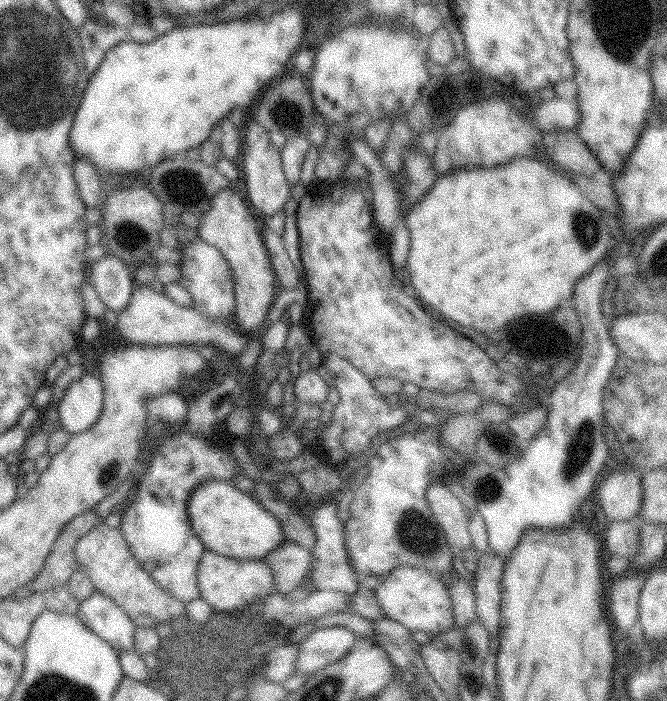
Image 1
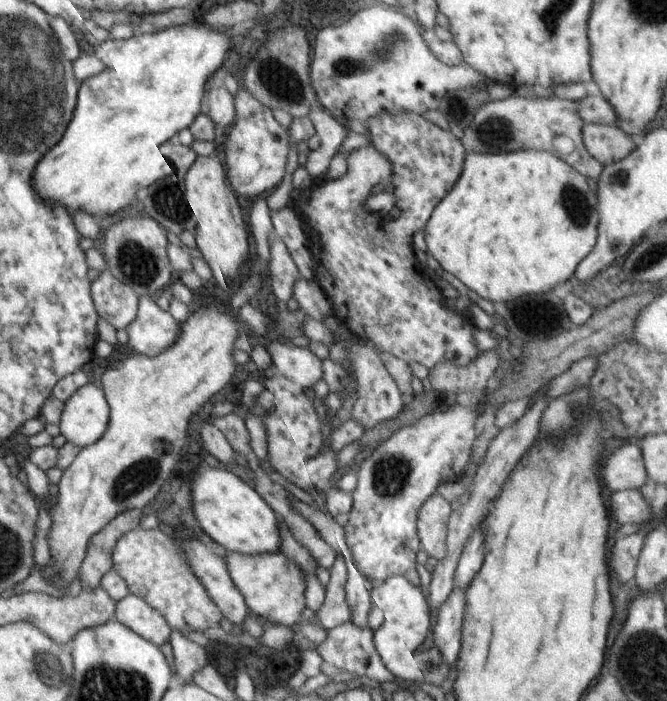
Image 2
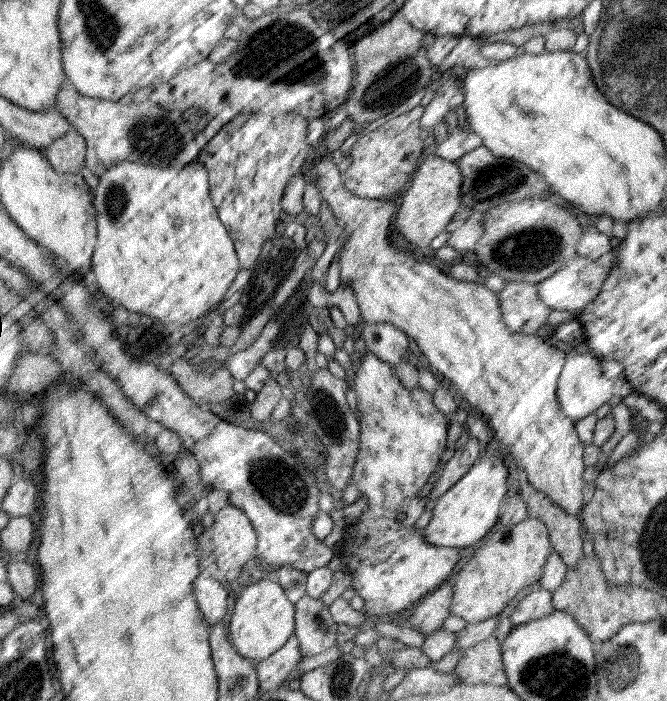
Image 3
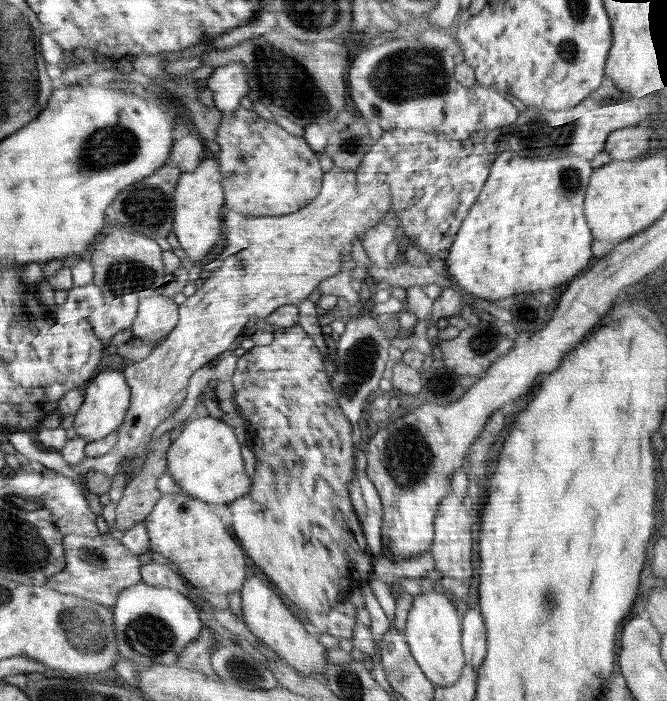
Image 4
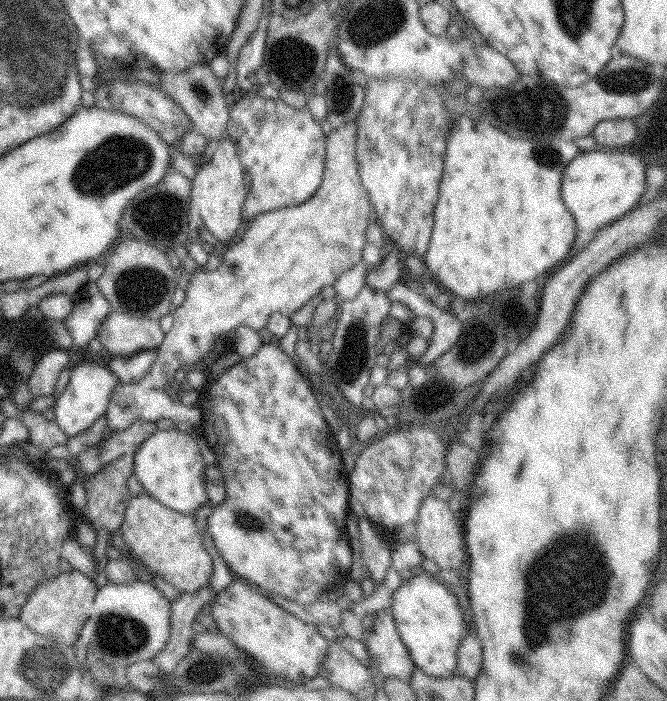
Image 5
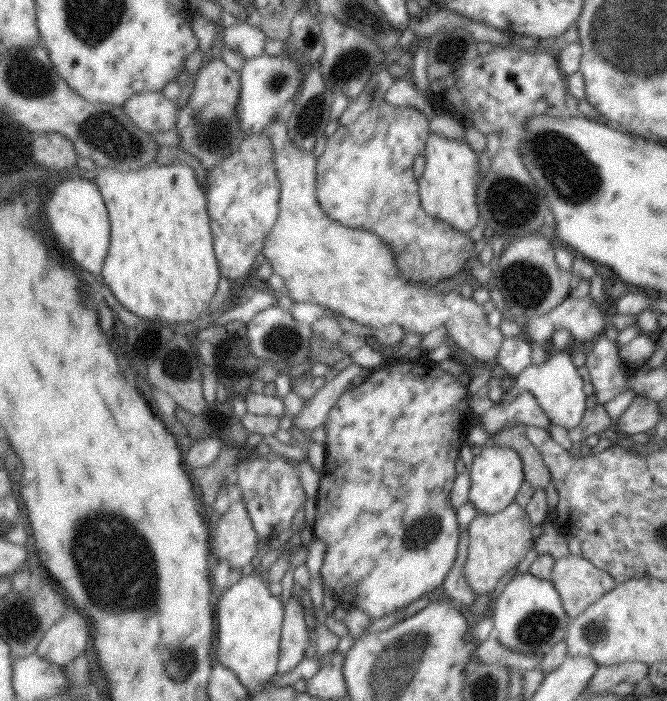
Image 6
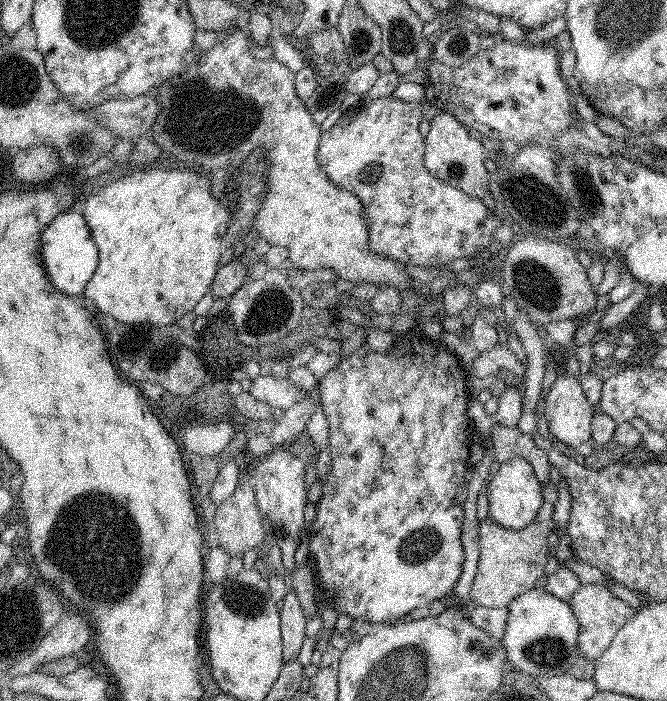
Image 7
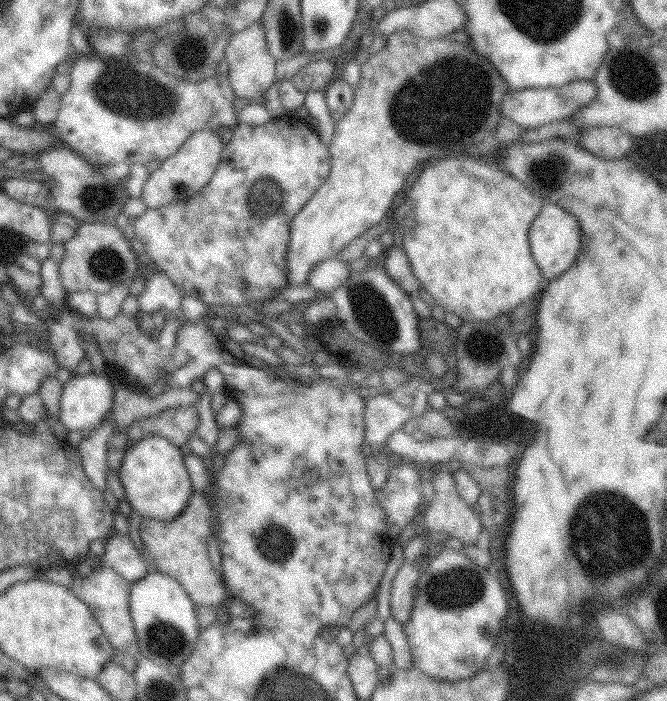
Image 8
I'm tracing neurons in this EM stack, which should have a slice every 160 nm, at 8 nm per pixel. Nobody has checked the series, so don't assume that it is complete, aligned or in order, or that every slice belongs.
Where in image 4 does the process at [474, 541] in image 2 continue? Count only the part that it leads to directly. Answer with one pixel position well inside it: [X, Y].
[474, 632]

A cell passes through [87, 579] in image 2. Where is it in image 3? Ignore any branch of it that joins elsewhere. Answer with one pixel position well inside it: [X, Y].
[563, 533]

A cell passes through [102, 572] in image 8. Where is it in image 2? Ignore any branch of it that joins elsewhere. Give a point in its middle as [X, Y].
[63, 618]

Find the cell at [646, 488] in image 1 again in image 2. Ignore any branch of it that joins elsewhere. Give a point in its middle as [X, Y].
[661, 452]

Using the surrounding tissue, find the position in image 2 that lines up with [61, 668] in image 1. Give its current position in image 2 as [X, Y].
[98, 675]

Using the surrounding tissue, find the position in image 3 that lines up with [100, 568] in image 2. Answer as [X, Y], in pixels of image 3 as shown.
[576, 561]

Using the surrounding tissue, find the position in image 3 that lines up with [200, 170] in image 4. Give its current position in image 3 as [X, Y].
[440, 155]

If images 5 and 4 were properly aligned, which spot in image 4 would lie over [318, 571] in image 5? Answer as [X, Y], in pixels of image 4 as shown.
[334, 576]

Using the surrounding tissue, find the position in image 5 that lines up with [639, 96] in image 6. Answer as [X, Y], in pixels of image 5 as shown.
[27, 104]

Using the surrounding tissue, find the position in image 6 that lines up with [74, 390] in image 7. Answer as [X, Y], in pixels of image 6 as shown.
[83, 389]

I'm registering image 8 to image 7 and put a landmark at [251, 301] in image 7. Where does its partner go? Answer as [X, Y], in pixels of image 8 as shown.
[381, 304]

